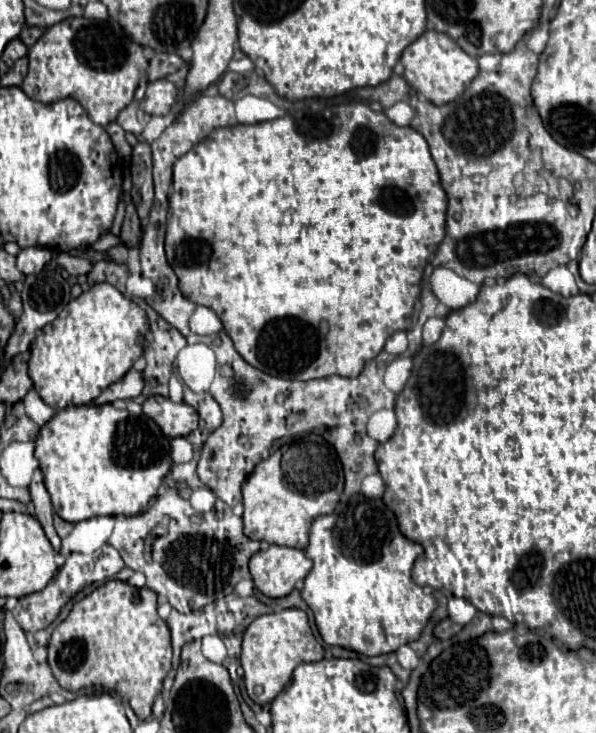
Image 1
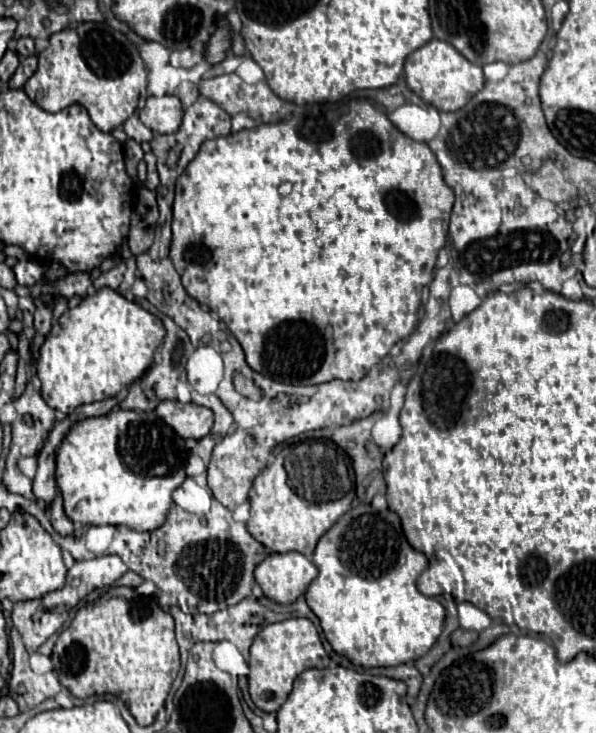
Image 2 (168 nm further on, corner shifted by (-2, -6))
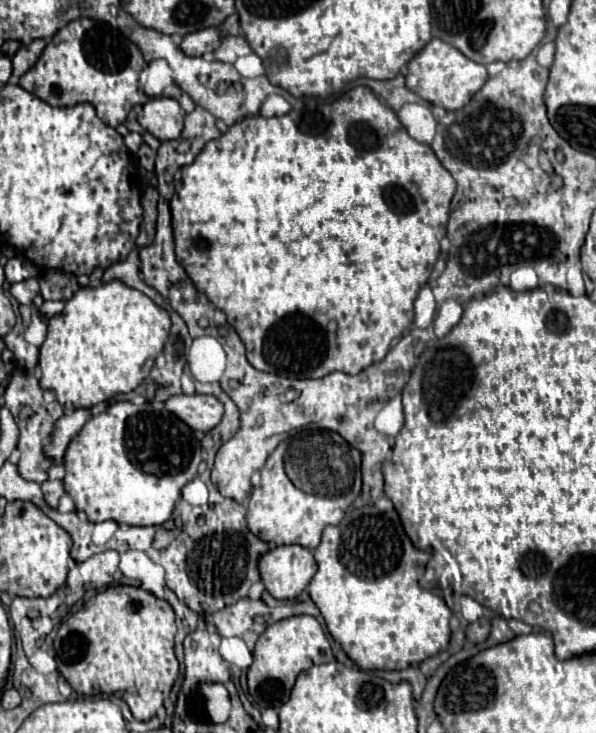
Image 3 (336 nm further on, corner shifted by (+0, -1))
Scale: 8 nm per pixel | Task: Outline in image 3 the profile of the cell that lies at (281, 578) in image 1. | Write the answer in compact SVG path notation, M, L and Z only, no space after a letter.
M283 545L259 559L259 573L265 589L275 599L295 599L317 571L313 553L301 545Z

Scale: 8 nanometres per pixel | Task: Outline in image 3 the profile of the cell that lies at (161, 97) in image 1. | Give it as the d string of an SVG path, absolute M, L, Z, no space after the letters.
M153 97L143 105L143 111L139 113L139 123L159 141L165 141L181 135L183 117L185 117L185 111L175 99Z

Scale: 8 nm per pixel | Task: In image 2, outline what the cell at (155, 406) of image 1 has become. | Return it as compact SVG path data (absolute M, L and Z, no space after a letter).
M165 400L157 406L157 416L163 418L181 438L203 438L213 428L213 410L199 404L181 404L177 400Z

